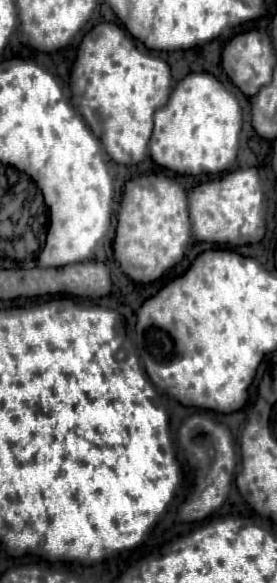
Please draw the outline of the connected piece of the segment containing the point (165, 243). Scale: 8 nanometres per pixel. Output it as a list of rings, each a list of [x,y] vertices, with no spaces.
[[[171,174],[139,176],[125,184],[125,194],[117,220],[117,236],[113,242],[115,260],[121,270],[141,284],[161,280],[183,258],[191,242],[189,202],[185,188]]]

